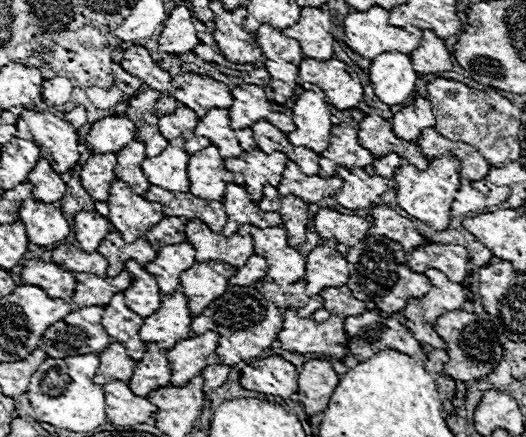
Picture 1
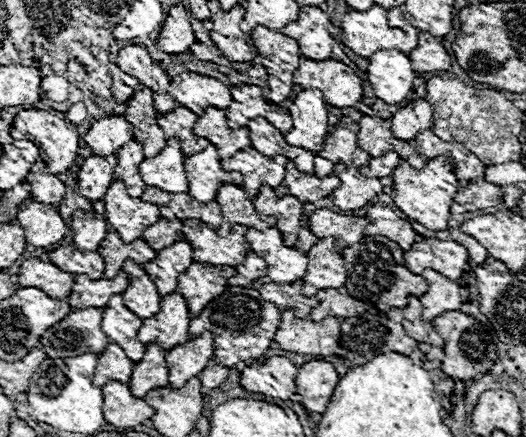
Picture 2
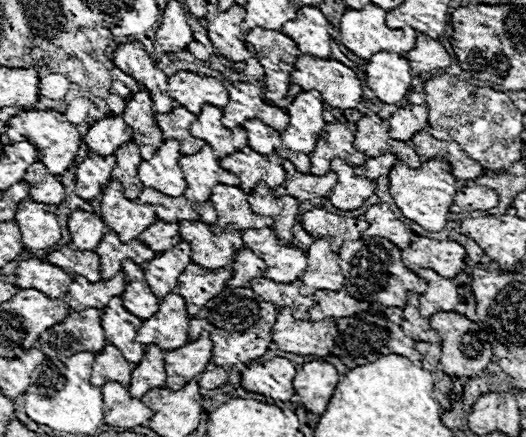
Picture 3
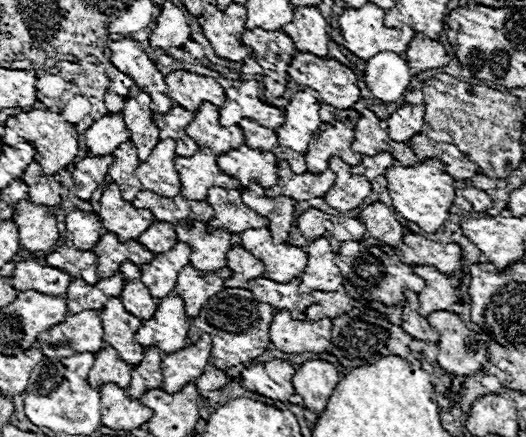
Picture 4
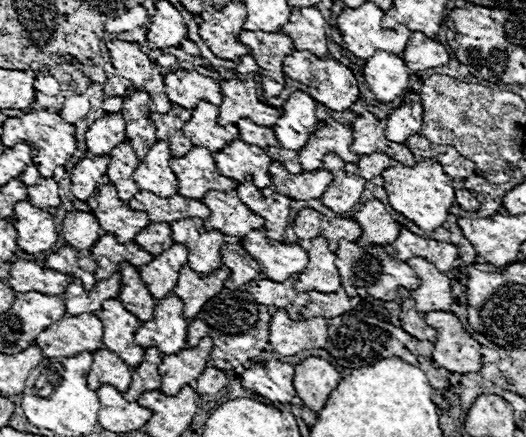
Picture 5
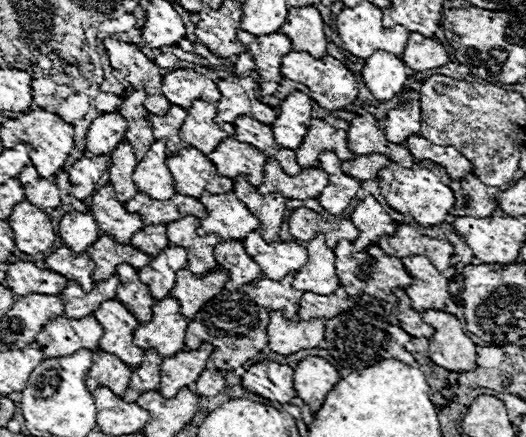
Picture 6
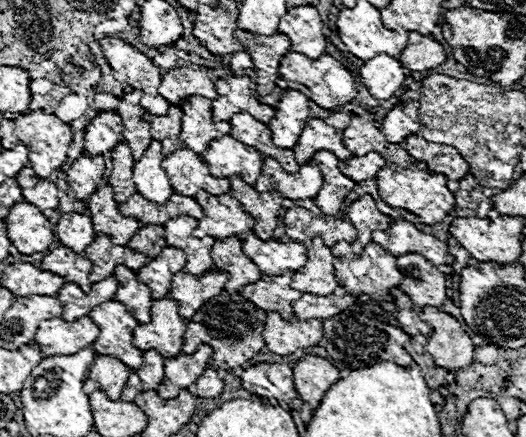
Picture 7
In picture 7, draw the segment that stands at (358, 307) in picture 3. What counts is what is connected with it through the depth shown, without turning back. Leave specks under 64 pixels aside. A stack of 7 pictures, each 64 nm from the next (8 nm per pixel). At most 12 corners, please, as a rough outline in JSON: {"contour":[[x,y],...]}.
{"contour":[[342,286],[332,296],[302,294],[298,320],[326,320],[354,302]]}

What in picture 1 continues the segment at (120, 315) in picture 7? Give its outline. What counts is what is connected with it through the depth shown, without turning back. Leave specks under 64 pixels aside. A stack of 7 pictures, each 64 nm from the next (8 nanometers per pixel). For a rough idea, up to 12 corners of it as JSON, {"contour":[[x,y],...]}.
{"contour":[[114,294],[104,306],[104,328],[122,342],[132,360],[142,360],[146,344],[140,340],[144,318]]}

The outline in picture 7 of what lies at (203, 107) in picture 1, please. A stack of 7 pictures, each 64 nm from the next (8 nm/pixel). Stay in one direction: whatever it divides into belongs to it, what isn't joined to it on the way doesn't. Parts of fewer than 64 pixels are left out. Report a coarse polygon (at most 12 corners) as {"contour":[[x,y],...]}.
{"contour":[[172,68],[158,92],[176,106],[190,96],[218,98],[214,82],[192,68]]}

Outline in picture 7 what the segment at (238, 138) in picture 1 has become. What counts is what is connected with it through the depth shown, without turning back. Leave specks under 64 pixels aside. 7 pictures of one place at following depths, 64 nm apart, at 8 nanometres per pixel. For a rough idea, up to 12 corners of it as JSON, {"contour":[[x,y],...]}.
{"contour":[[192,96],[184,108],[180,140],[206,152],[224,136],[212,122],[212,100]]}

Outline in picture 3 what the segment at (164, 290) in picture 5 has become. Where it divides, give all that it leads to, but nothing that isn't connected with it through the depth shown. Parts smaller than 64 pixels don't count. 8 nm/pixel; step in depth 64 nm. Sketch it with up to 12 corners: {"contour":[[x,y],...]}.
{"contour":[[186,242],[156,254],[142,266],[156,296],[176,288],[190,260]]}

